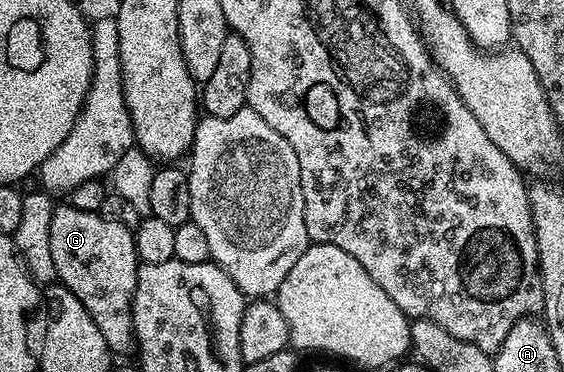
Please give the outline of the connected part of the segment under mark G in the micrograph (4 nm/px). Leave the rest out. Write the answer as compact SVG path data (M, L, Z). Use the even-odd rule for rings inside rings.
M68 203L58 204L51 215L51 259L55 259L55 271L57 281L66 285L87 307L91 319L95 319L95 327L107 339L107 347L110 353L132 354L135 349L135 338L133 336L133 296L135 295L135 283L137 282L137 248L133 242L134 230L129 229L123 223L112 221L110 217L100 212L92 213L83 211L79 207Z

